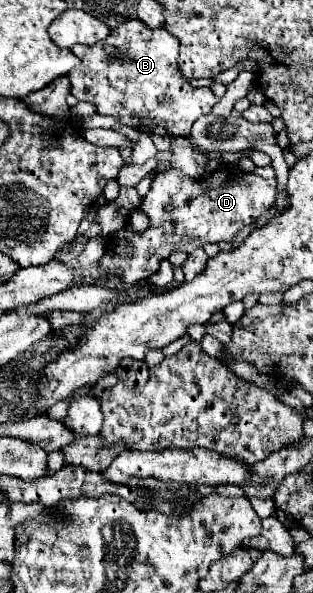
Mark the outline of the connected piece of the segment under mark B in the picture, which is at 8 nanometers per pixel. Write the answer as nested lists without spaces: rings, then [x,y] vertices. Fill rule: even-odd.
[[[139,18],[127,20],[121,26],[113,28],[109,38],[93,46],[73,46],[73,54],[81,60],[71,72],[71,94],[77,100],[93,102],[99,114],[115,116],[123,124],[151,134],[169,134],[169,136],[189,136],[193,122],[201,114],[209,114],[211,108],[219,102],[213,90],[193,88],[189,82],[181,80],[177,70],[179,42],[165,28],[149,30]],[[103,44],[111,44],[117,50],[125,52],[107,56]]]

